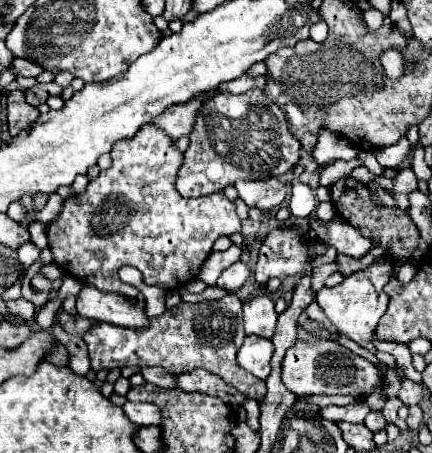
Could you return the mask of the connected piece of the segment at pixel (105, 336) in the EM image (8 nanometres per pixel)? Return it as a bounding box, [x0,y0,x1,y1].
[84,293,266,399]

